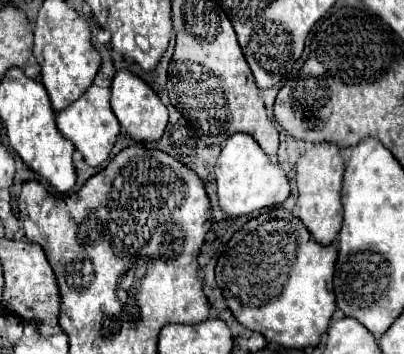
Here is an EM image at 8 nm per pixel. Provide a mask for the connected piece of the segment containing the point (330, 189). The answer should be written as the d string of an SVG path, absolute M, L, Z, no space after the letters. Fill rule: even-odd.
M316 143L302 153L296 163L296 185L298 185L298 217L308 227L312 237L328 245L336 241L338 231L342 227L342 175L344 175L344 159L340 147L332 143Z

